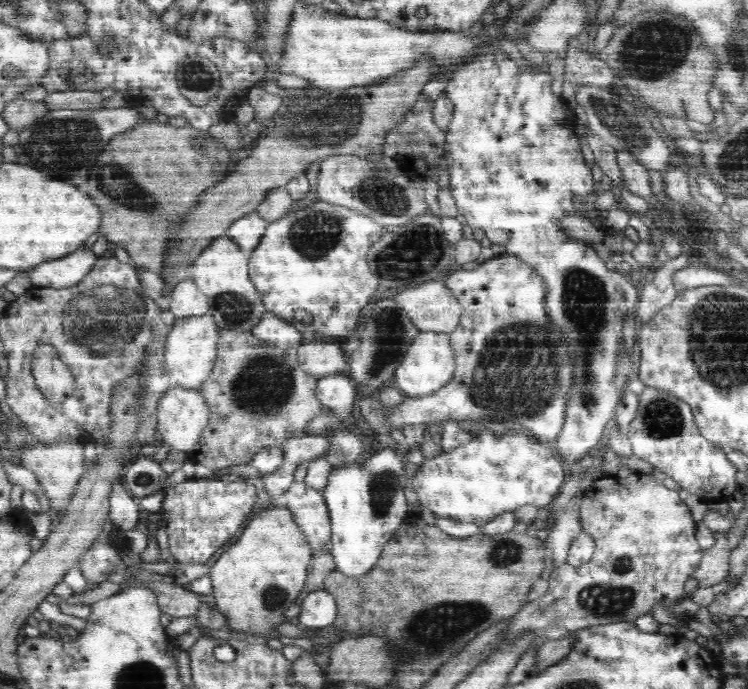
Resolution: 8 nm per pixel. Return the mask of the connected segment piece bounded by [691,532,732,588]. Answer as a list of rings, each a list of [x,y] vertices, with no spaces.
[[[716,532],[714,533],[716,542],[708,549],[703,550],[700,562],[694,566],[692,578],[698,580],[698,584],[702,588],[718,584],[728,575],[729,560],[732,548],[727,539],[728,534]]]

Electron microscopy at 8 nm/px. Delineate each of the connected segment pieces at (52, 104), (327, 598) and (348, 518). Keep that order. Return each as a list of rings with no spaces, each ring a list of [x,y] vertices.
[[[67,90],[48,93],[45,100],[48,110],[88,110],[101,109],[104,97],[100,91]]]
[[[322,588],[309,592],[302,602],[302,610],[296,623],[306,629],[323,629],[332,625],[336,618],[337,608],[334,595]]]
[[[395,446],[385,449],[376,448],[363,461],[336,467],[328,478],[328,484],[322,490],[331,521],[330,549],[335,570],[346,576],[364,576],[366,572],[370,572],[378,562],[384,546],[405,523],[408,505],[404,488],[412,486],[412,478],[406,473],[408,464],[399,457],[397,449]]]

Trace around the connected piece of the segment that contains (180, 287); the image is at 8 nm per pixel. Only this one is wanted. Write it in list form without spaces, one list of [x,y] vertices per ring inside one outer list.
[[[178,280],[167,302],[168,309],[177,319],[206,314],[209,305],[208,297],[190,280]]]

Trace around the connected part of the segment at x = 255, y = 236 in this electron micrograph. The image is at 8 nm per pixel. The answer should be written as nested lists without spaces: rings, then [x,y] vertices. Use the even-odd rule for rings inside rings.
[[[252,212],[232,221],[226,236],[230,237],[240,248],[254,250],[260,244],[268,225],[267,220],[258,213]]]

